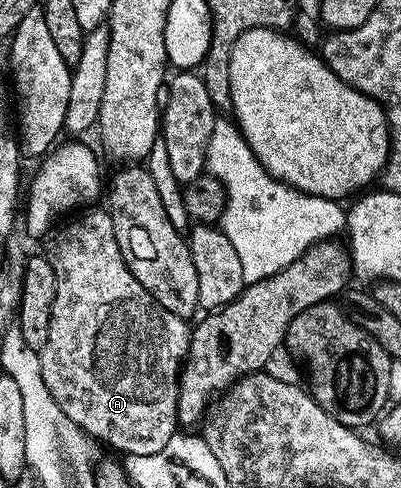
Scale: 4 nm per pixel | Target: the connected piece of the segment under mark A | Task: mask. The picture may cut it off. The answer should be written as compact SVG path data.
M102 210L91 211L54 232L55 244L49 258L56 277L56 297L48 340L38 350L42 376L65 416L86 434L112 445L123 455L151 455L161 450L179 429L179 372L187 358L191 331L188 320L169 313L133 277L117 245L111 212Z

